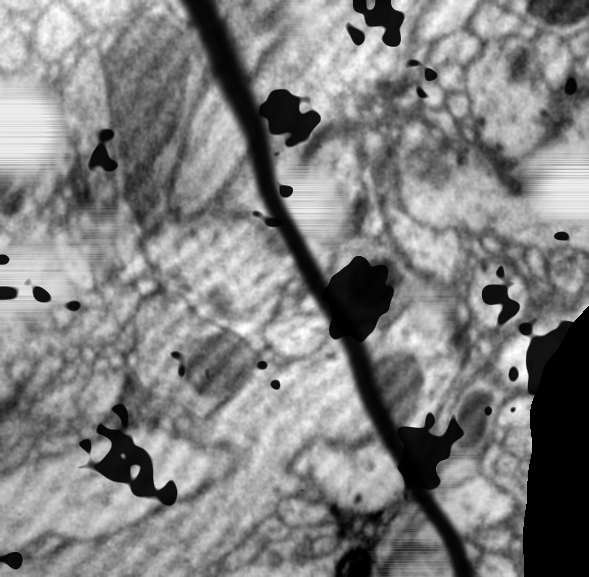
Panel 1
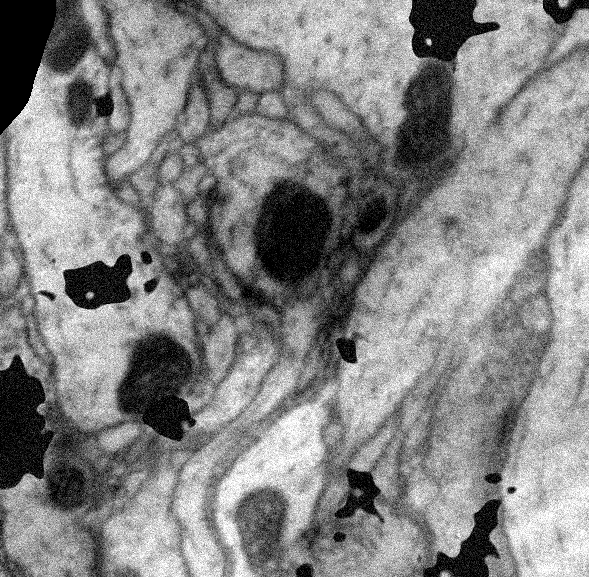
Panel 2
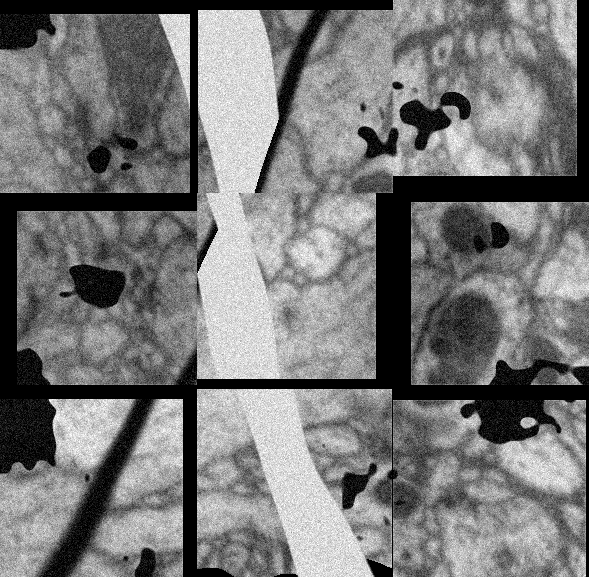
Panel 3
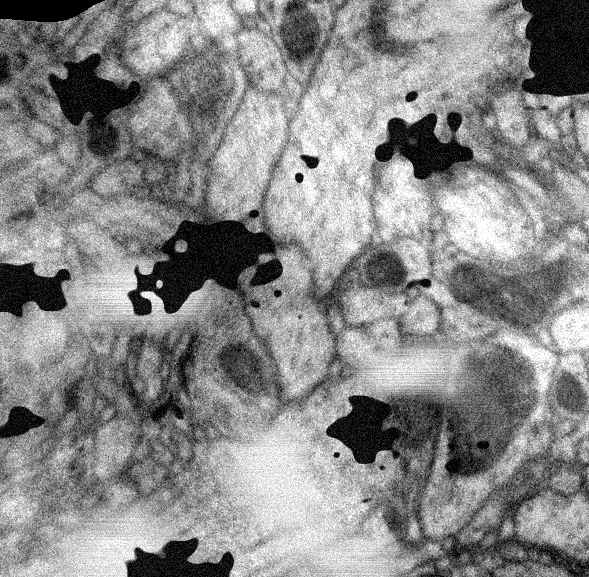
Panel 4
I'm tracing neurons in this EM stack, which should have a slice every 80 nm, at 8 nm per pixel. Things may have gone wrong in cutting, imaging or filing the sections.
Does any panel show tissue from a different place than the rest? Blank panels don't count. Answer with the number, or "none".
2

